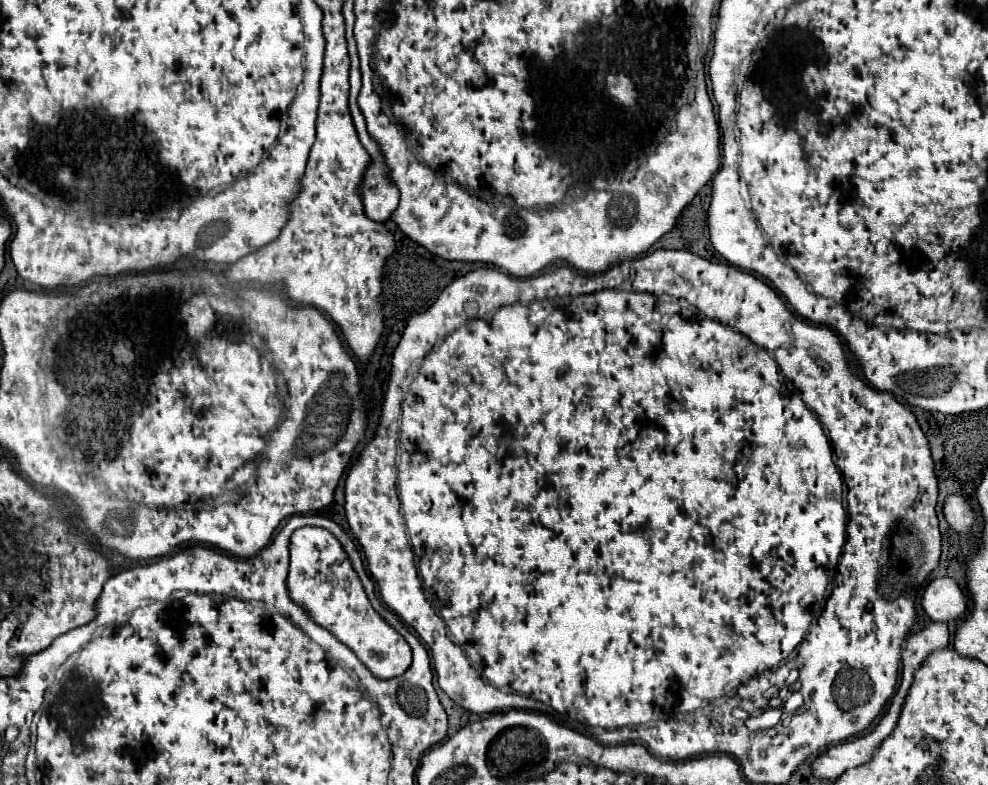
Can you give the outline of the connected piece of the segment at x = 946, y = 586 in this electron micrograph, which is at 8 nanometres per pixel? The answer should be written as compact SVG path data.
M933 578L923 592L921 606L935 622L957 620L967 610L967 596L953 578Z

